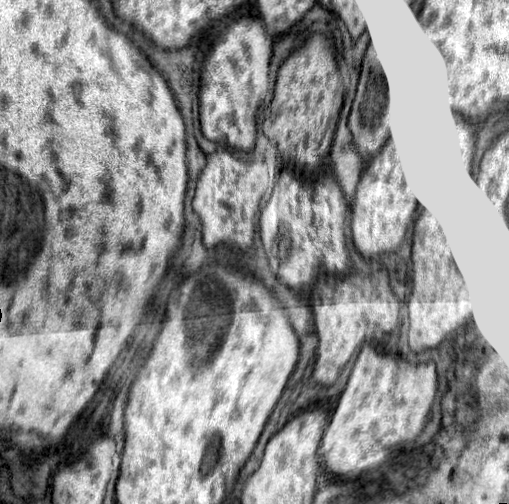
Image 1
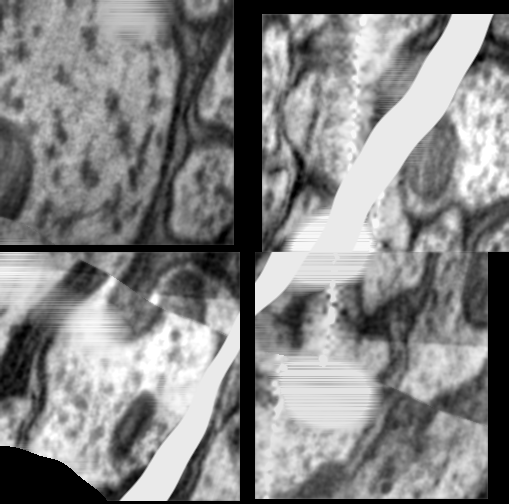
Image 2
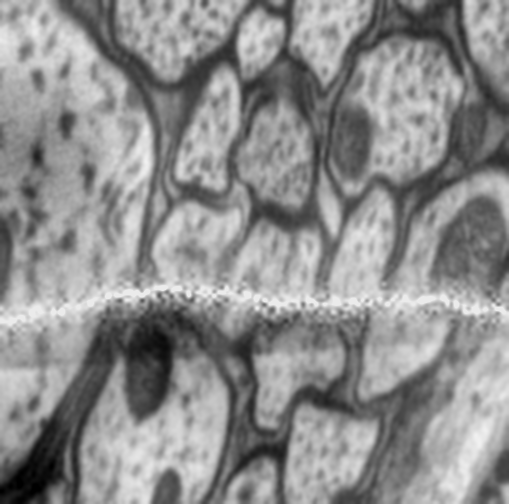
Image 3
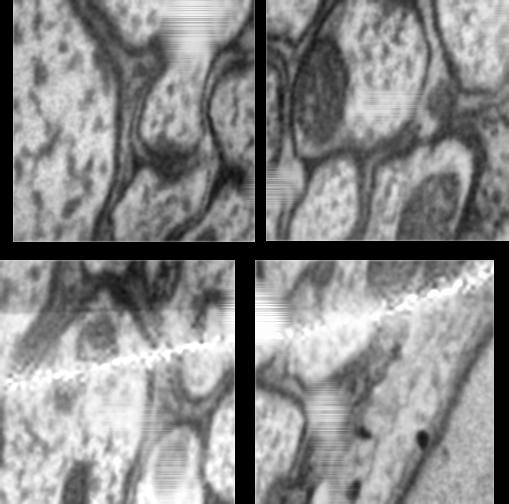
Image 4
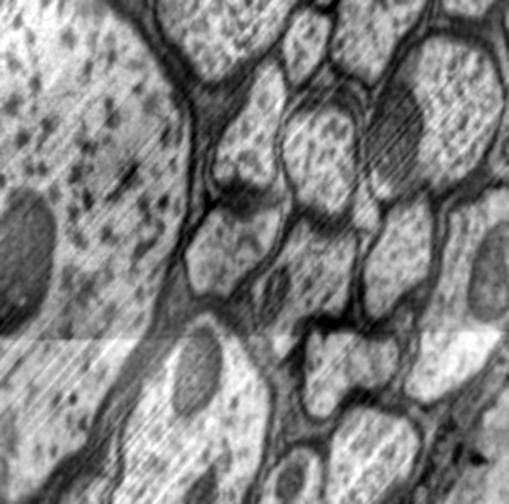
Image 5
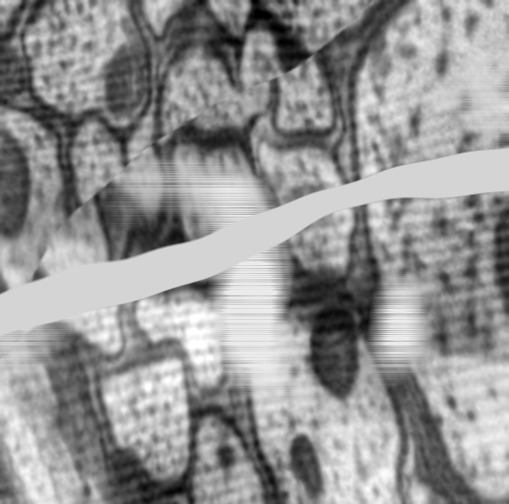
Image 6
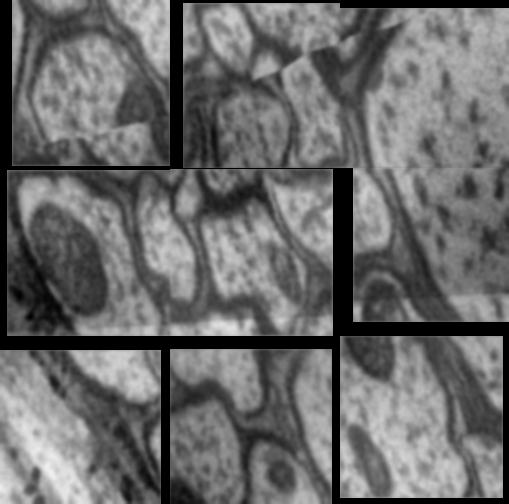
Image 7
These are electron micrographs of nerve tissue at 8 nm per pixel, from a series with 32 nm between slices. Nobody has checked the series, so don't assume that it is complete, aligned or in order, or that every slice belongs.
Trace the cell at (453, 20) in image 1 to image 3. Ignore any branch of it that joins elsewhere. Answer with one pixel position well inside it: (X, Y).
(406, 88)

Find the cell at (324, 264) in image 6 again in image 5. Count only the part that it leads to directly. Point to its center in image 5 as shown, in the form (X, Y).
(227, 245)

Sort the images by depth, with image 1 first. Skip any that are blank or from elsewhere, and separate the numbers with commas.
1, 3, 6, 2, 7, 5, 4

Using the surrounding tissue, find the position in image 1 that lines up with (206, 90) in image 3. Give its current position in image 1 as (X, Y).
(221, 50)

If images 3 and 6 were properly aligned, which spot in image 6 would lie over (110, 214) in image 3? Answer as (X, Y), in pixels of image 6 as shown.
(392, 161)

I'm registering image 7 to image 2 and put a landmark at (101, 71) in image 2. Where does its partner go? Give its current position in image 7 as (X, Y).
(436, 110)

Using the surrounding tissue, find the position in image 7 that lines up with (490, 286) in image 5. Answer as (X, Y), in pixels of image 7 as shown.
(82, 280)

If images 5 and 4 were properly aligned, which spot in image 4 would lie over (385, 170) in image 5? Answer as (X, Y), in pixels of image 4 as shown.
(309, 126)

